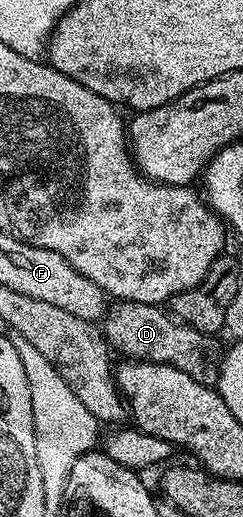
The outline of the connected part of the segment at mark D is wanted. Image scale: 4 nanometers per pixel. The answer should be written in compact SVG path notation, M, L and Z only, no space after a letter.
M116 300L108 308L102 322L101 332L110 348L116 354L133 361L152 361L162 365L177 367L177 371L185 371L189 379L197 379L197 383L214 386L219 379L219 365L223 361L223 353L214 336L210 333L202 333L193 327L189 327L184 321L177 321L166 308L157 305L146 305L136 301Z

